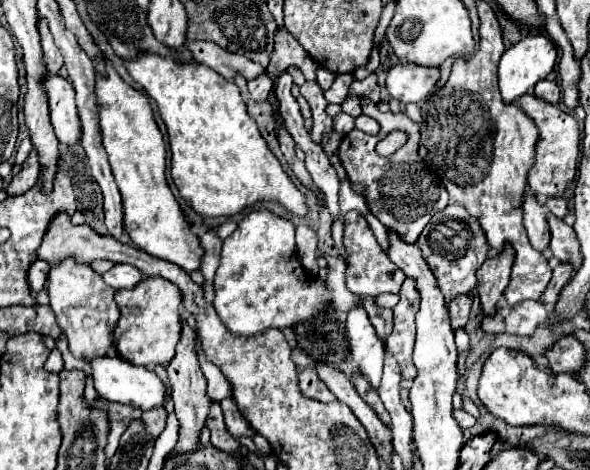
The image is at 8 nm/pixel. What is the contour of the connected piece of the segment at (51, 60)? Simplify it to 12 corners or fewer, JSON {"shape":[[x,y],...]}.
{"shape":[[45,18],[39,20],[43,46],[43,62],[51,74],[63,66],[61,52],[47,28]]}

